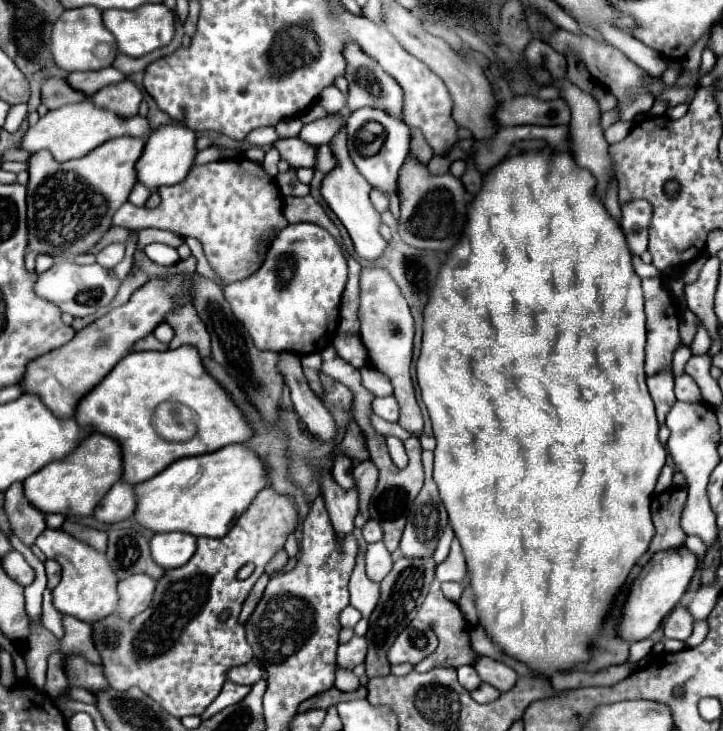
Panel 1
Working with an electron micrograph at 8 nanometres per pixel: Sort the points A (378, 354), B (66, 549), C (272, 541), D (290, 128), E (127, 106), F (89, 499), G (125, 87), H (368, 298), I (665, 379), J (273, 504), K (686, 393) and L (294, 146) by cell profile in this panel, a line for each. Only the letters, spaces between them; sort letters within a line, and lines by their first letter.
A H
B
C J
D
E G
F
I
K
L

